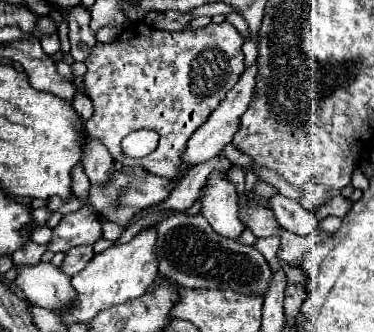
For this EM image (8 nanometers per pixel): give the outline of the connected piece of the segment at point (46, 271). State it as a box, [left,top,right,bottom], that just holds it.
[16,262,74,314]

